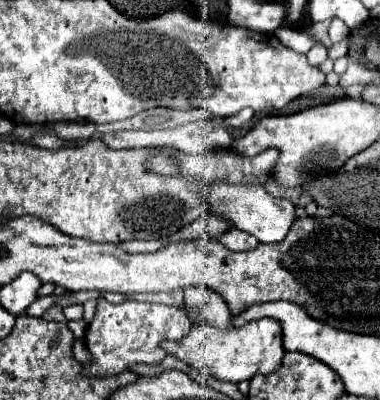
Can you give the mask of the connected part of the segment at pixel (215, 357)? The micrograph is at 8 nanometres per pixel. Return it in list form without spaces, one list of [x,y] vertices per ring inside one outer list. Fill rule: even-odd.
[[[259,319],[251,321],[239,329],[217,329],[211,325],[203,327],[191,327],[189,335],[185,335],[179,341],[163,341],[161,347],[175,355],[179,361],[187,363],[189,367],[195,367],[205,379],[215,377],[219,381],[231,381],[239,383],[245,379],[251,379],[257,371],[269,373],[279,369],[279,361],[283,359],[285,351],[281,345],[281,331],[279,323],[273,319]]]

